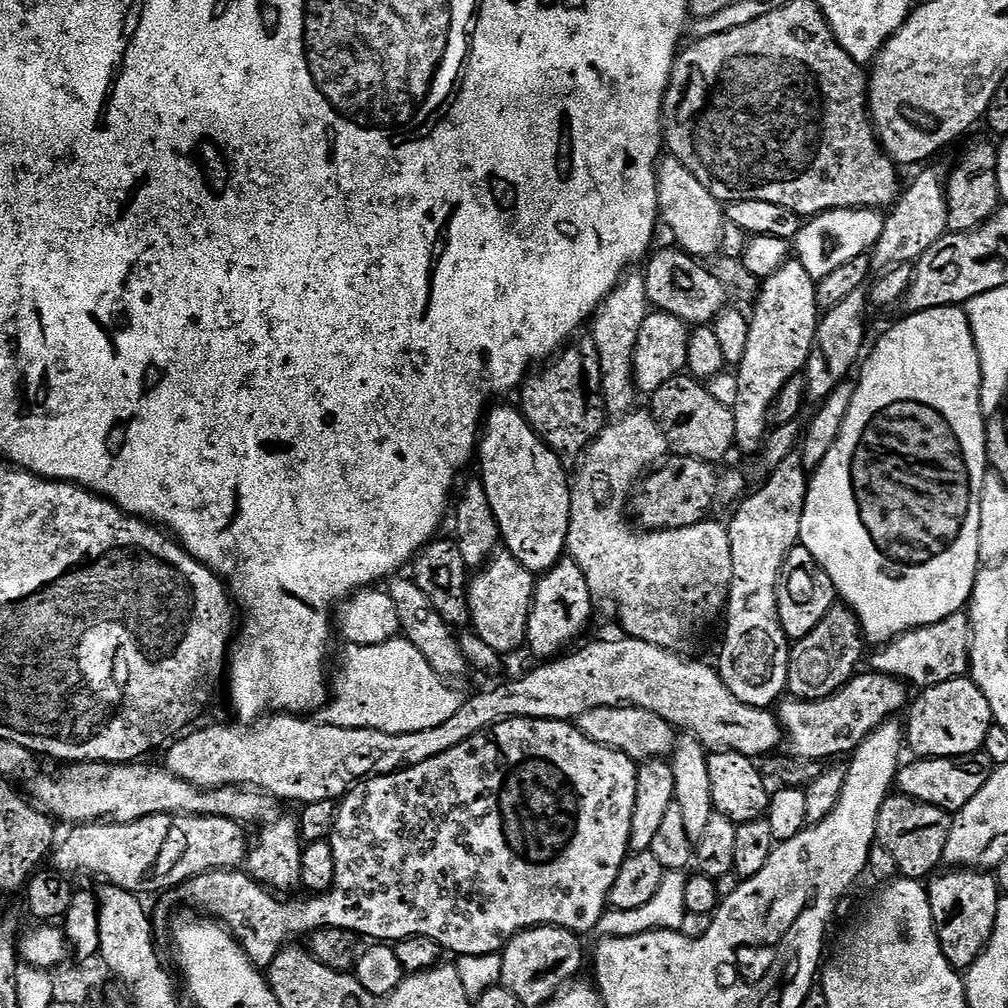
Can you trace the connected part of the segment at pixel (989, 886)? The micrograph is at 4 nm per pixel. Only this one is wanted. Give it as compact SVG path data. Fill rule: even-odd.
M984 870L944 871L933 875L927 885L930 910L942 954L946 954L953 968L967 970L984 953L984 948L992 941L996 932L1002 889L997 877Z

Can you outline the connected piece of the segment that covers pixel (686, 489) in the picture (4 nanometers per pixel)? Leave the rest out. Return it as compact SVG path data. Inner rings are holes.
M669 455L655 470L649 471L639 481L634 492L634 516L640 519L639 527L644 530L661 532L667 528L685 528L699 524L709 515L712 503L718 500L718 472L707 460L695 460L689 456Z

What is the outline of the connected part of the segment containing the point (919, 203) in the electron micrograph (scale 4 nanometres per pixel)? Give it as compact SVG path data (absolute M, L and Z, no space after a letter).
M925 167L912 180L912 185L901 191L899 200L892 205L884 216L882 234L876 247L870 253L870 264L873 269L887 270L900 264L915 265L934 242L938 242L948 232L948 194L946 176L936 168Z

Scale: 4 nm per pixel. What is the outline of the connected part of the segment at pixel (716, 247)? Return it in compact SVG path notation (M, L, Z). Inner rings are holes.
M671 154L665 155L656 169L656 193L660 203L659 219L662 221L663 227L665 224L672 231L672 236L676 239L673 241L689 256L715 257L720 252L722 230L726 223L726 212L721 201L716 200L714 194L710 194L710 190L706 190L706 186L702 186L702 182L698 182L698 178L694 178L694 174L690 174L690 170L686 170L686 166L682 166L682 162Z

